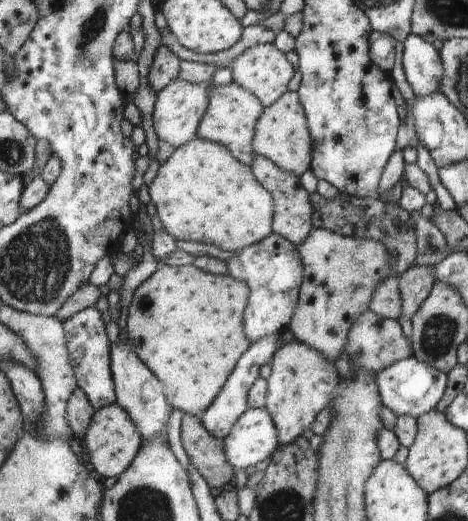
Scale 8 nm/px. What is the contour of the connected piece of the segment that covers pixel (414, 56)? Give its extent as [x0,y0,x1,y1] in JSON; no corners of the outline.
[402,35,442,97]

